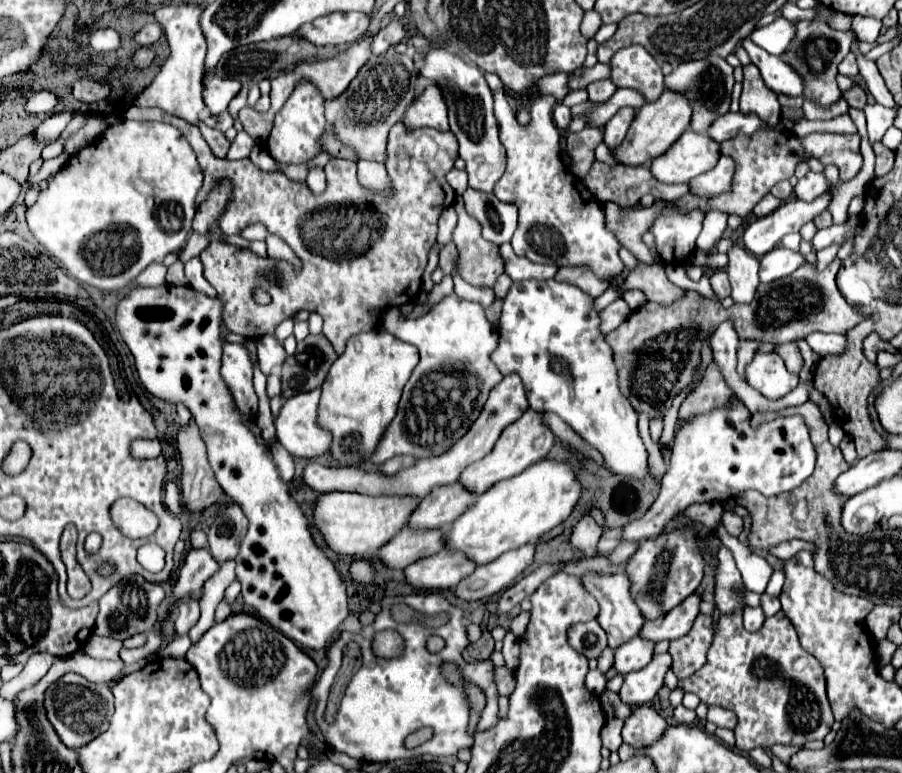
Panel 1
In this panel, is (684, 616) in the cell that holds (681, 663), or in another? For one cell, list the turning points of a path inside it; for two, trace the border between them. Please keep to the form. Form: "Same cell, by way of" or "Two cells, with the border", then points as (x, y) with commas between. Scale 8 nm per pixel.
Two cells, with the border (671, 641), (680, 639), (688, 634), (700, 613)

